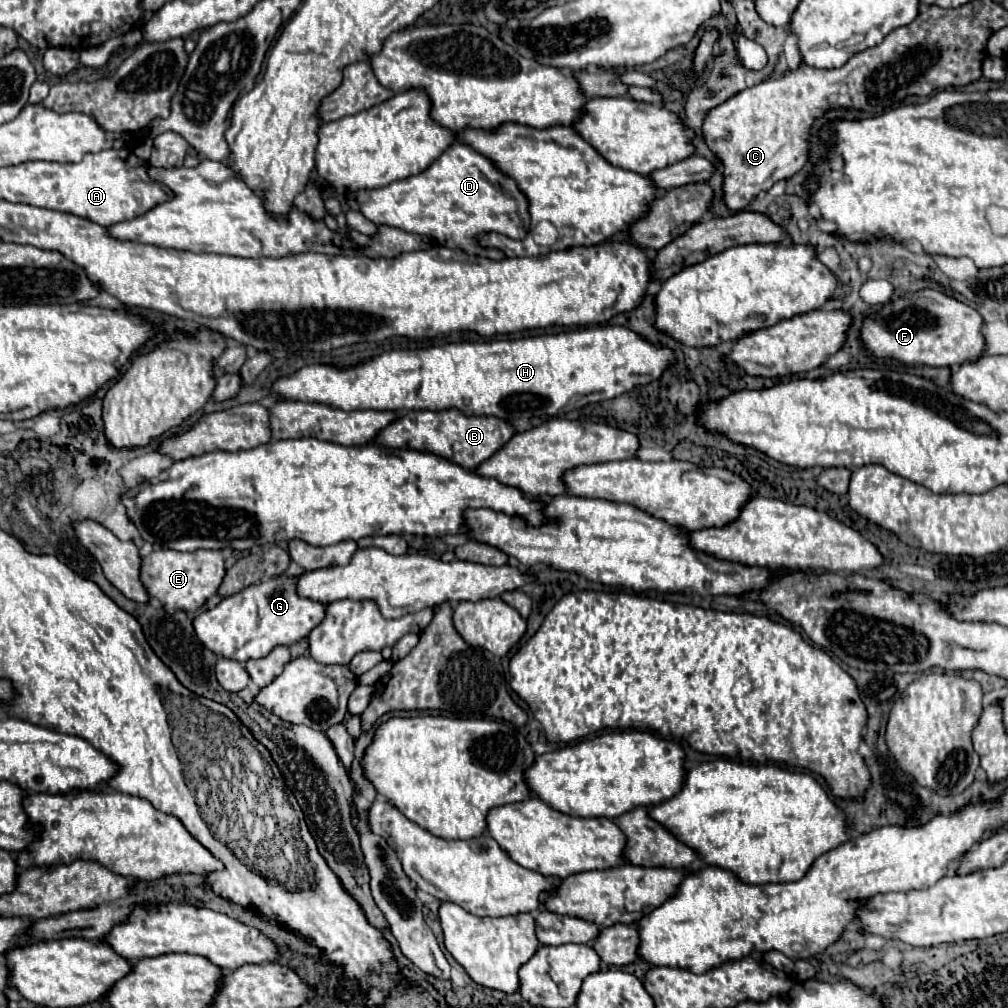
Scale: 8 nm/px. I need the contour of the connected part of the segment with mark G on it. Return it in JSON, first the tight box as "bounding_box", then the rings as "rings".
{"bounding_box":[193,576,327,662],"rings":[[[275,576],[267,582],[253,584],[239,594],[223,598],[215,608],[199,614],[193,620],[197,638],[215,654],[223,658],[247,662],[251,658],[265,658],[277,646],[291,646],[307,638],[309,632],[323,622],[327,604],[303,598],[297,594],[299,576]]]}

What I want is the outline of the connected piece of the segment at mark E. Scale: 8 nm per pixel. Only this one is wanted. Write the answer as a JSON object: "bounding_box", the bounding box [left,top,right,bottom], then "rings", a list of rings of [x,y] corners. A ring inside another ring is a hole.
{"bounding_box":[141,550,225,612],"rings":[[[155,550],[151,556],[143,558],[141,578],[151,598],[161,600],[167,612],[173,610],[195,612],[197,608],[201,608],[201,604],[205,604],[207,598],[217,594],[225,578],[225,556],[221,550],[195,550],[195,552]]]}

